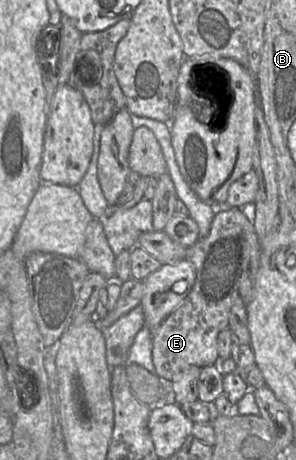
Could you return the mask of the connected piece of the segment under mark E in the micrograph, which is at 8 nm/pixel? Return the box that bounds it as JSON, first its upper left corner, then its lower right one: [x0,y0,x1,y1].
[152,207,261,382]

